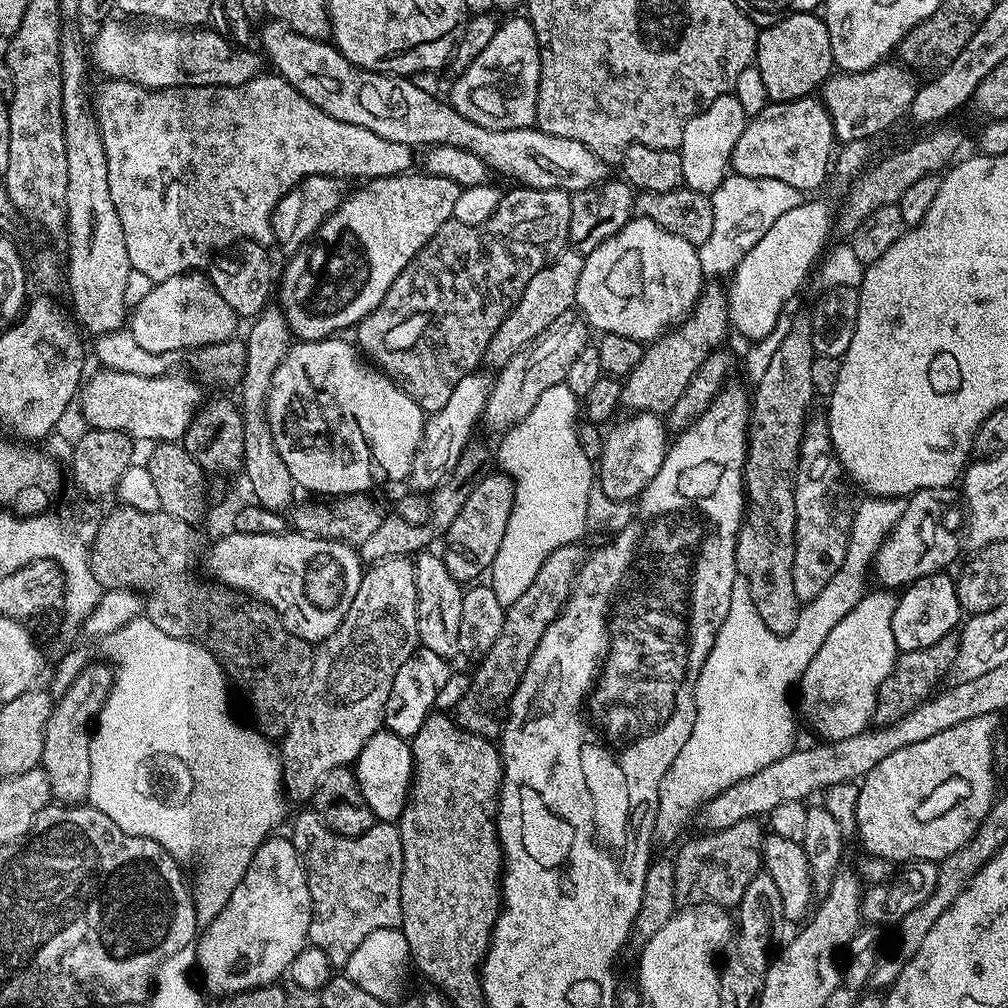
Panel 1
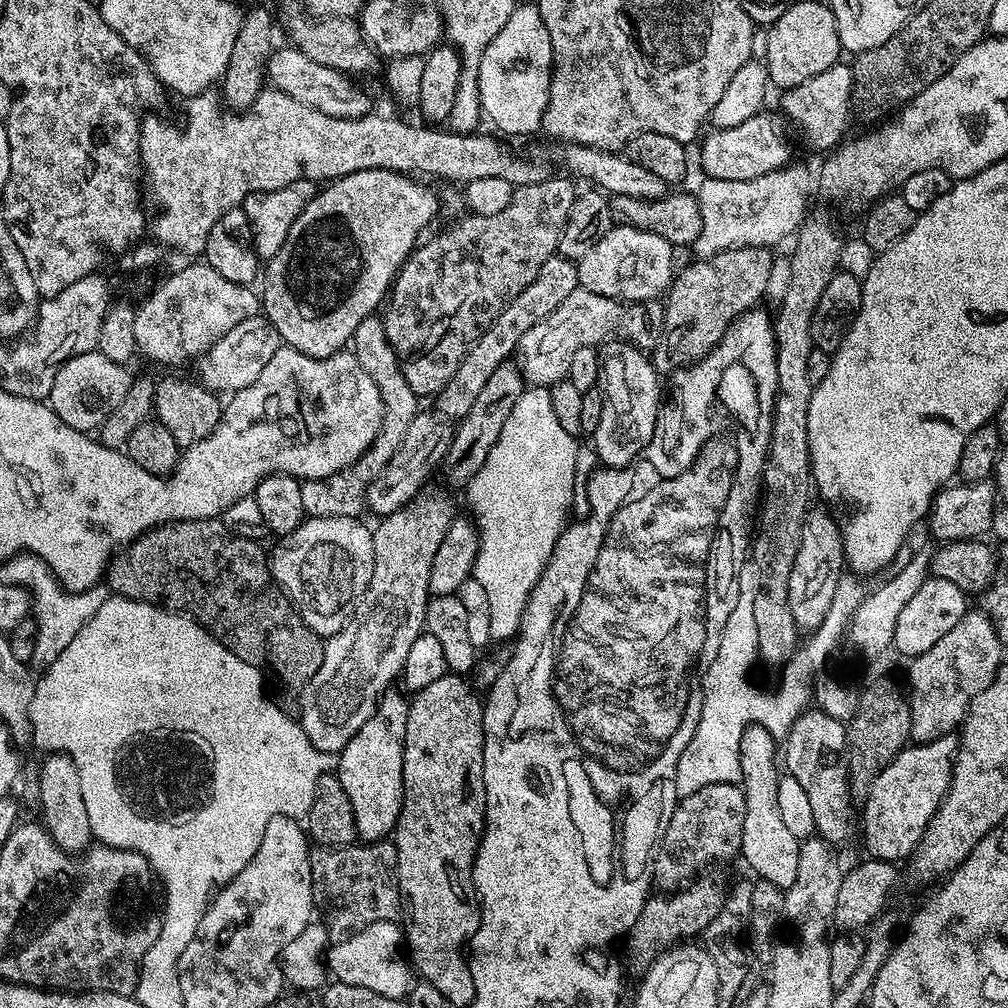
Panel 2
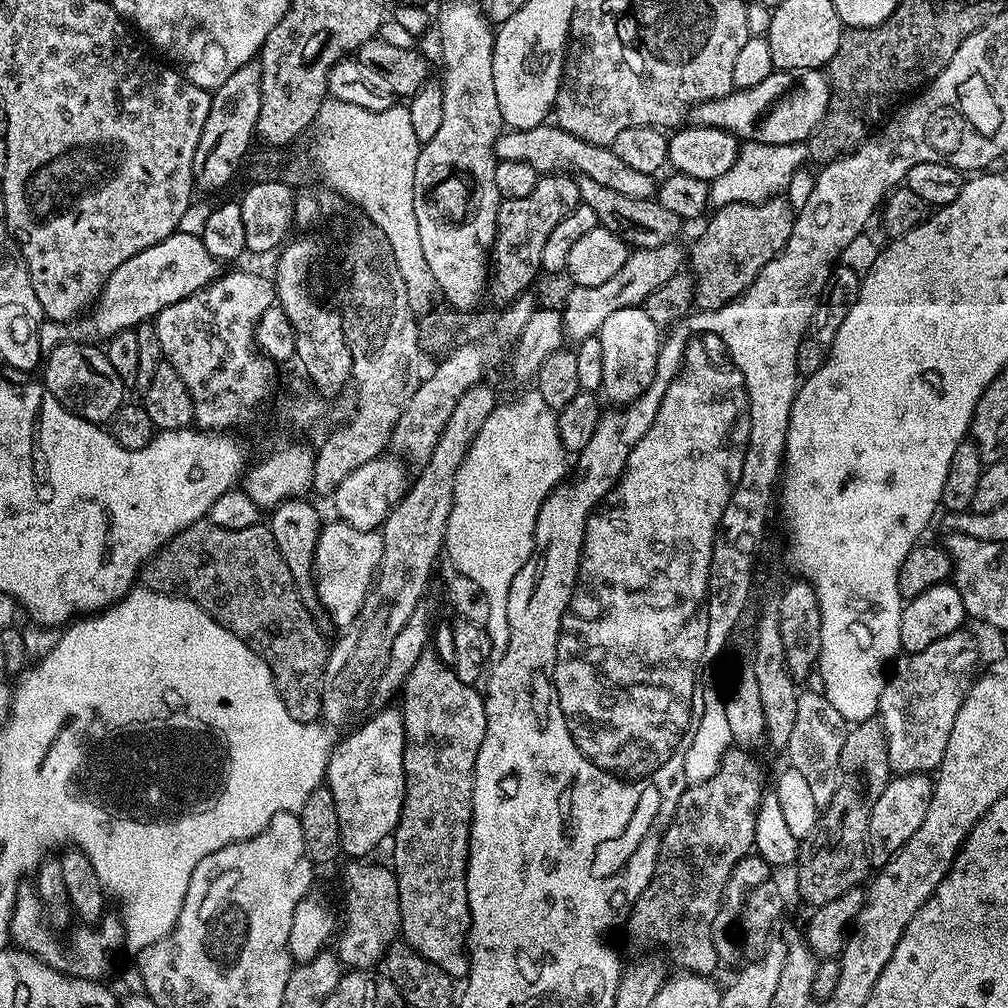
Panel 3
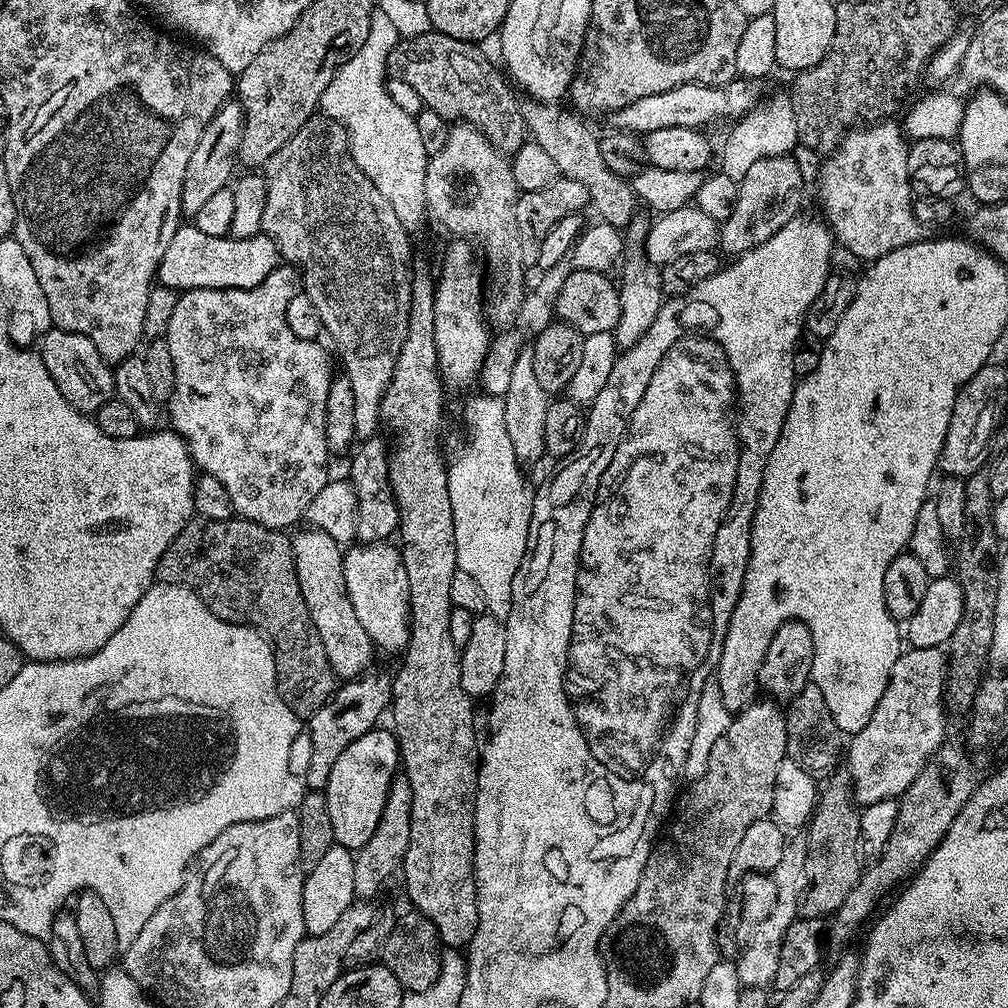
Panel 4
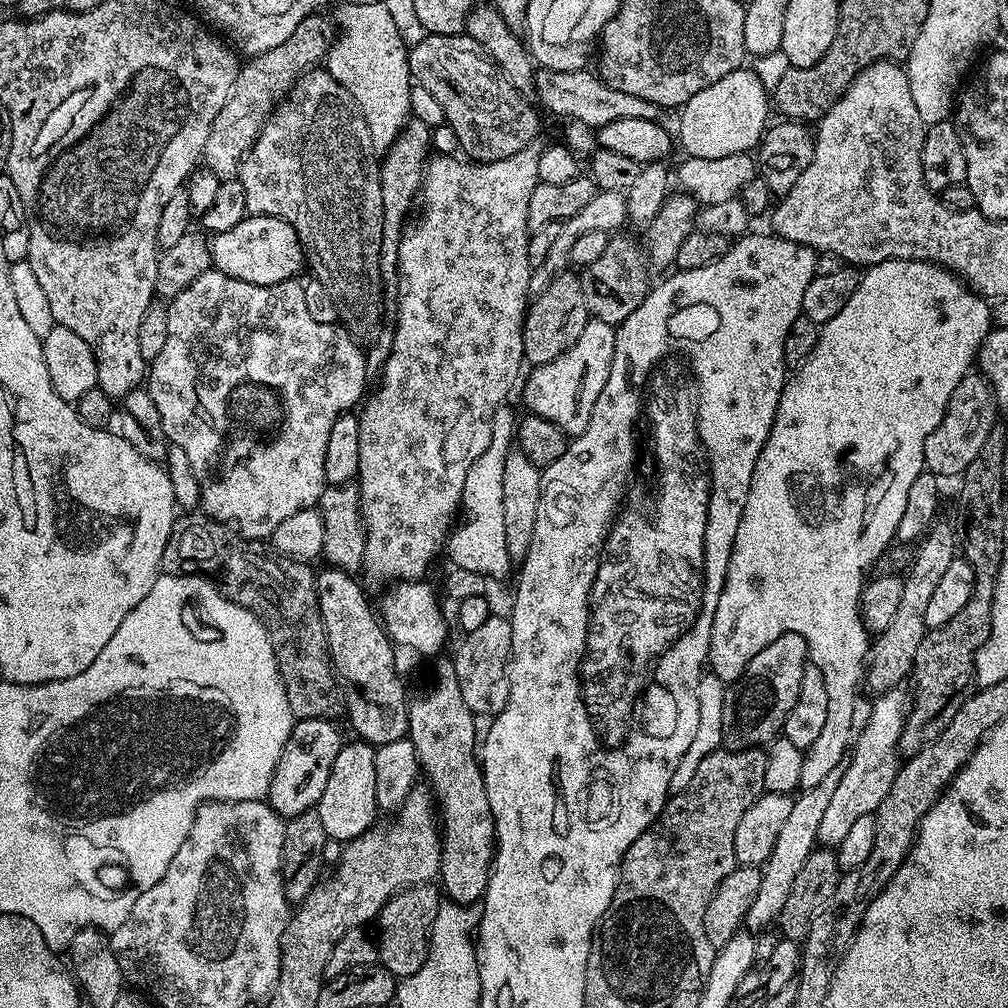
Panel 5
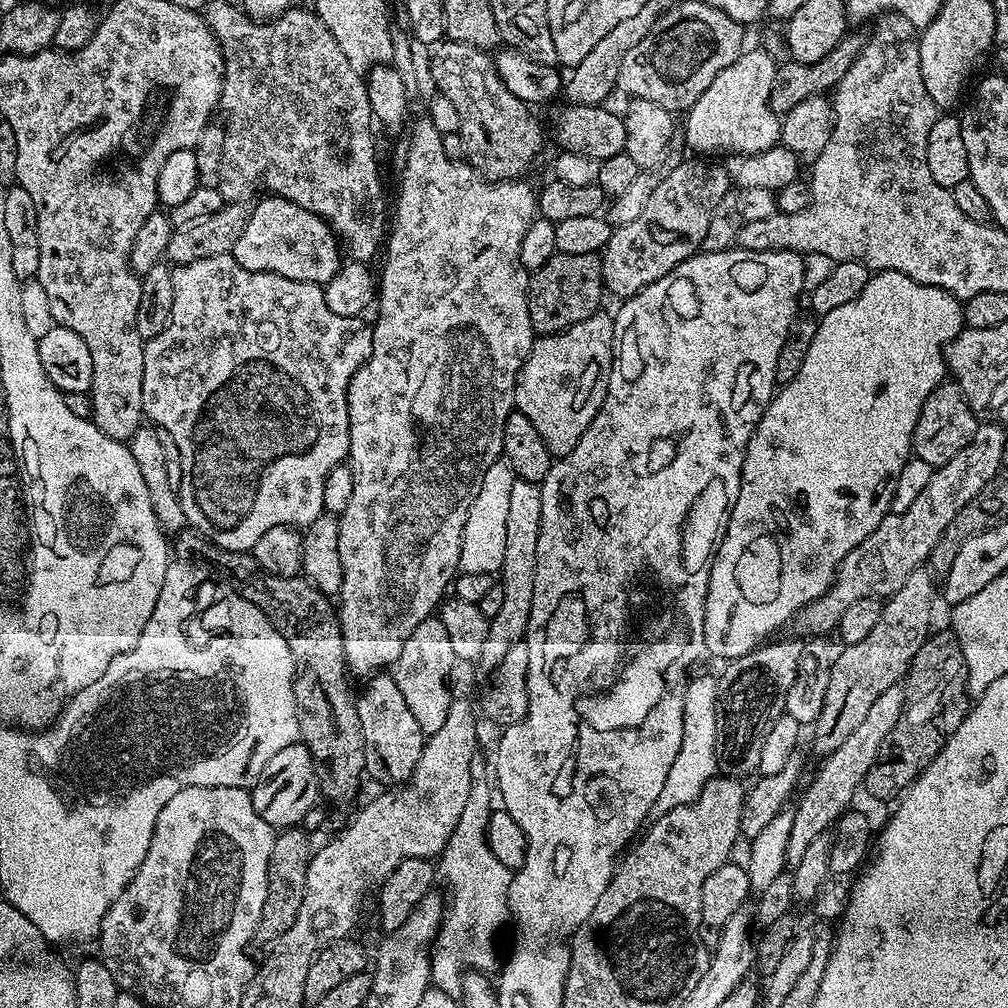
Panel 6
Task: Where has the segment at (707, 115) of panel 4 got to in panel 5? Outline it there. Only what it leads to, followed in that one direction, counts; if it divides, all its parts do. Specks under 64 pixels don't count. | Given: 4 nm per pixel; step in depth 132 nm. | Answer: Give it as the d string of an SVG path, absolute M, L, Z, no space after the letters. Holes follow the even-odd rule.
M540 70L534 76L534 96L540 99L539 107L553 112L556 116L573 116L580 124L591 130L599 130L610 122L618 122L618 118L646 118L655 120L658 116L656 105L642 98L634 98L634 94L622 94L622 90L607 88L595 71L549 72Z

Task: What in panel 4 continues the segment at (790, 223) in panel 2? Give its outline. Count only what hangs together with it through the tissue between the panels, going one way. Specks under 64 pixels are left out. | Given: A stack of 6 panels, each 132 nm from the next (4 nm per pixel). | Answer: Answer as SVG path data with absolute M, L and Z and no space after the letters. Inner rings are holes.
M789 97L774 98L764 104L759 103L756 108L744 117L741 117L734 127L722 148L720 170L731 180L741 181L754 162L768 157L789 155L794 146L799 145L797 138L797 123L793 116L792 101Z

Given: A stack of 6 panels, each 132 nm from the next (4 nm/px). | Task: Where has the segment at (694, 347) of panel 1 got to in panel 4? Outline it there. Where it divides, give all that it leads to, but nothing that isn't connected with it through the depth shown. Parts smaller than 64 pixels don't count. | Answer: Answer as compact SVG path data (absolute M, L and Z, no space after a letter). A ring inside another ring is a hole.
M793 155L768 157L754 162L745 176L739 181L735 206L730 218L724 220L718 230L719 247L737 256L748 252L766 239L773 237L792 220L800 208L802 190L802 170Z

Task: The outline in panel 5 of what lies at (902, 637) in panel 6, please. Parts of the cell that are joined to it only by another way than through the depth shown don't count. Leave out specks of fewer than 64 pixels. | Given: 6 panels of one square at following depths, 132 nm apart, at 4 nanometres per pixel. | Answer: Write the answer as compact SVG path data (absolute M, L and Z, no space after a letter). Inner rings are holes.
M933 523L926 532L922 541L916 546L916 557L912 560L908 572L904 576L904 593L902 594L902 606L898 606L898 614L886 630L879 633L871 641L866 661L866 684L873 688L873 693L888 692L897 687L901 682L913 675L916 667L916 655L918 646L922 646L922 638L928 631L926 626L926 606L930 597L934 595L934 589L938 587L938 581L942 574L958 558L958 532L948 524Z

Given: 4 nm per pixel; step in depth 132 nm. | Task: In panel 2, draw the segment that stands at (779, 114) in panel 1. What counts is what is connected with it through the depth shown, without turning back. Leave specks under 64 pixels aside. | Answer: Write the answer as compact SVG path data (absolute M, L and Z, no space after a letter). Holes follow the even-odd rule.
M761 110L738 126L710 131L708 137L705 135L699 141L700 168L704 171L703 175L711 181L756 179L770 171L786 167L794 155L787 138L780 133L781 121L777 120L767 116L767 111Z

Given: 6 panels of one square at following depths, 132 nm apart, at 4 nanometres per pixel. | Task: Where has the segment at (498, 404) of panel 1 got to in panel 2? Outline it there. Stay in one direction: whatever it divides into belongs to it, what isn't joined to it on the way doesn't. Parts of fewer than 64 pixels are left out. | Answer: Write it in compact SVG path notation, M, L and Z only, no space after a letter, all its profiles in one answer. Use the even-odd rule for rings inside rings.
M576 288L554 314L550 314L538 326L530 326L526 334L522 334L522 342L518 349L518 367L528 386L551 386L559 380L568 379L570 361L574 353L582 350L587 344L599 345L599 340L610 337L616 331L616 323L622 311L619 300L611 300L602 294L594 294L585 288Z

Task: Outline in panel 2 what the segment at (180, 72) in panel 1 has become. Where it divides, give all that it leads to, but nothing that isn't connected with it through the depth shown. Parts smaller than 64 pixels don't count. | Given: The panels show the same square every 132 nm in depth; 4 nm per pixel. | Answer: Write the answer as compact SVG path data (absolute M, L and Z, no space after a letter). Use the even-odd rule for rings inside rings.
M286 44L283 47L277 47L268 59L266 78L273 87L282 93L289 94L290 98L294 98L302 105L310 106L311 109L319 110L330 117L353 120L371 113L369 98L354 88L352 84L354 82L345 73L306 58L301 51L291 45Z

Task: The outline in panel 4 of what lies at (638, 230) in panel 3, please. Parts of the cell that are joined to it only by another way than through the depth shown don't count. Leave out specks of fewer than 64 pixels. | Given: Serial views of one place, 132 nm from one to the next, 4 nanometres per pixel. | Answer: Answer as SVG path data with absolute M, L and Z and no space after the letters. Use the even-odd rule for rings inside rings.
M531 98L523 101L524 122L528 125L531 139L542 146L546 154L550 154L559 175L574 178L574 182L586 186L591 211L596 211L603 223L621 230L627 229L632 217L638 212L635 190L625 177L614 174L614 170L602 162L600 136L592 133L575 111L567 112L560 107L564 106L556 102L541 102Z

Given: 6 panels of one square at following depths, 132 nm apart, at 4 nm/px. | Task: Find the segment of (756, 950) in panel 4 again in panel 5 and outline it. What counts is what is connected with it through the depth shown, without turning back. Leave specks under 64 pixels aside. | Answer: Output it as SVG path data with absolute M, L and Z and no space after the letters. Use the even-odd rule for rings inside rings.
M831 772L826 774L826 778L822 778L822 782L818 782L812 788L804 788L793 799L790 815L786 818L786 826L782 826L782 831L778 834L778 842L774 842L771 858L762 866L758 898L754 898L748 911L746 924L749 929L764 928L771 920L773 923L779 917L782 906L786 903L786 897L790 895L790 890L794 890L794 878L802 874L802 866L806 866L806 858L810 858L813 848L817 847L818 825L822 822L824 811L828 808L830 797L834 795L834 789L839 781L840 772Z

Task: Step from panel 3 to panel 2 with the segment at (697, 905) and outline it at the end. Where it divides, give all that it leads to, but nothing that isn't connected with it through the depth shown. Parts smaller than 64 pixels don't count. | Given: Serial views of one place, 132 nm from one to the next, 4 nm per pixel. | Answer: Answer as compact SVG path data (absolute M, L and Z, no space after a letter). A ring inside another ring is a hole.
M740 784L702 786L702 790L694 790L694 794L679 797L652 858L655 887L660 890L679 890L701 875L711 860L737 859L745 822L746 798Z

